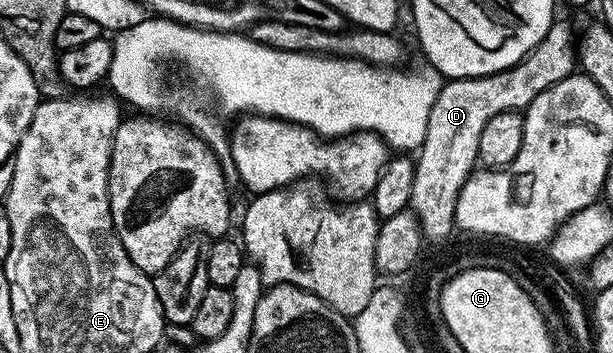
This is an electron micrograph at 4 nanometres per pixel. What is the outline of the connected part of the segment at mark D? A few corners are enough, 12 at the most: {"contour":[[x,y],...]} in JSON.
{"contour":[[556,21],[508,71],[444,82],[417,152],[410,210],[428,244],[489,117],[572,75],[576,28]]}

